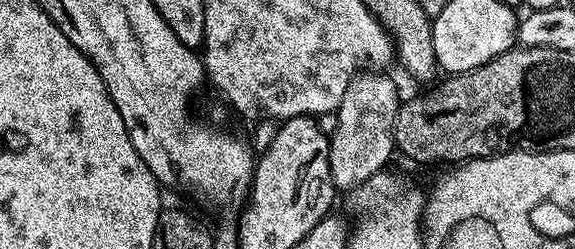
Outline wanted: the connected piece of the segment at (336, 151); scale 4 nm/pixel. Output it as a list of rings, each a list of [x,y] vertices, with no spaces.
[[[363,71],[355,75],[349,83],[347,92],[343,95],[336,113],[339,117],[339,126],[329,138],[328,161],[331,169],[332,181],[338,189],[354,190],[360,187],[374,173],[384,170],[391,155],[395,153],[394,141],[395,121],[401,104],[401,96],[394,81],[379,71]]]

